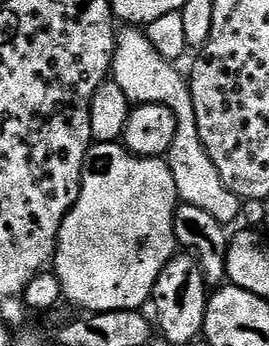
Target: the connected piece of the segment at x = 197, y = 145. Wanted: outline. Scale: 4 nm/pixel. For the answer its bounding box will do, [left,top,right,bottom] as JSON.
[110,26,241,226]

